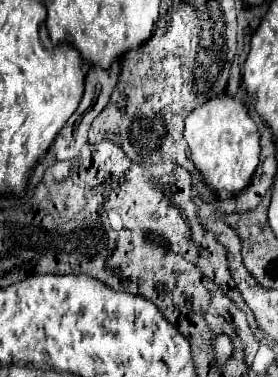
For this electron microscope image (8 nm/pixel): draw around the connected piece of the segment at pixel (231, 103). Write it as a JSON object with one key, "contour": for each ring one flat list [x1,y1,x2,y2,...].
{"contour":[[222,93,220,97,214,97,212,101,196,107,186,119,184,137,190,147,194,165,200,169,204,181,214,191,226,191,228,195,234,195,250,183,258,165,260,133,258,125,240,99]]}

